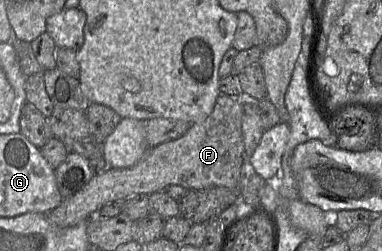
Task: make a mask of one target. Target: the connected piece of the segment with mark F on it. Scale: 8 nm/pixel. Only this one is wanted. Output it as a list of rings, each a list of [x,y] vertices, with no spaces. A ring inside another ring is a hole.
[[[219,93],[211,114],[192,124],[183,136],[150,148],[146,155],[130,168],[108,169],[94,175],[72,197],[63,200],[57,208],[45,214],[46,218],[57,227],[67,228],[89,220],[109,202],[125,201],[139,194],[150,195],[165,191],[171,185],[179,185],[187,190],[217,186],[236,188],[244,163],[242,116],[242,93],[238,96]]]

